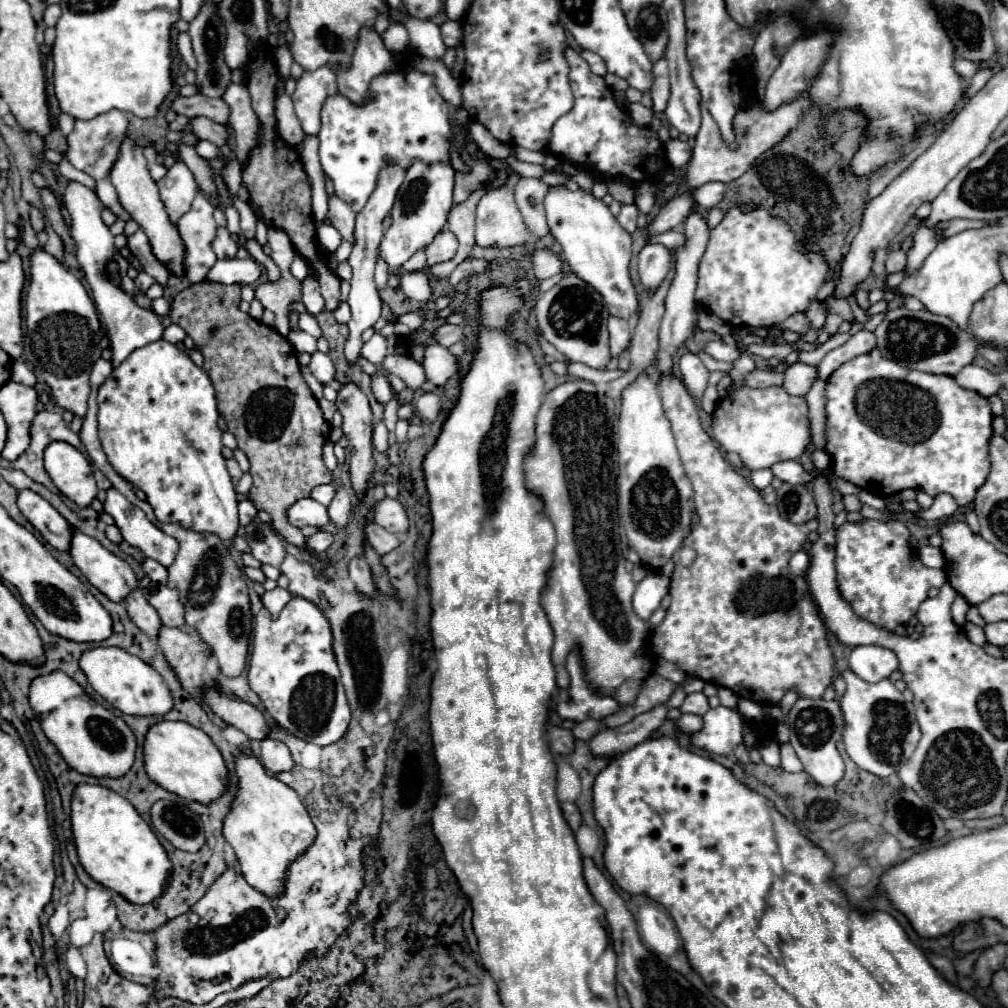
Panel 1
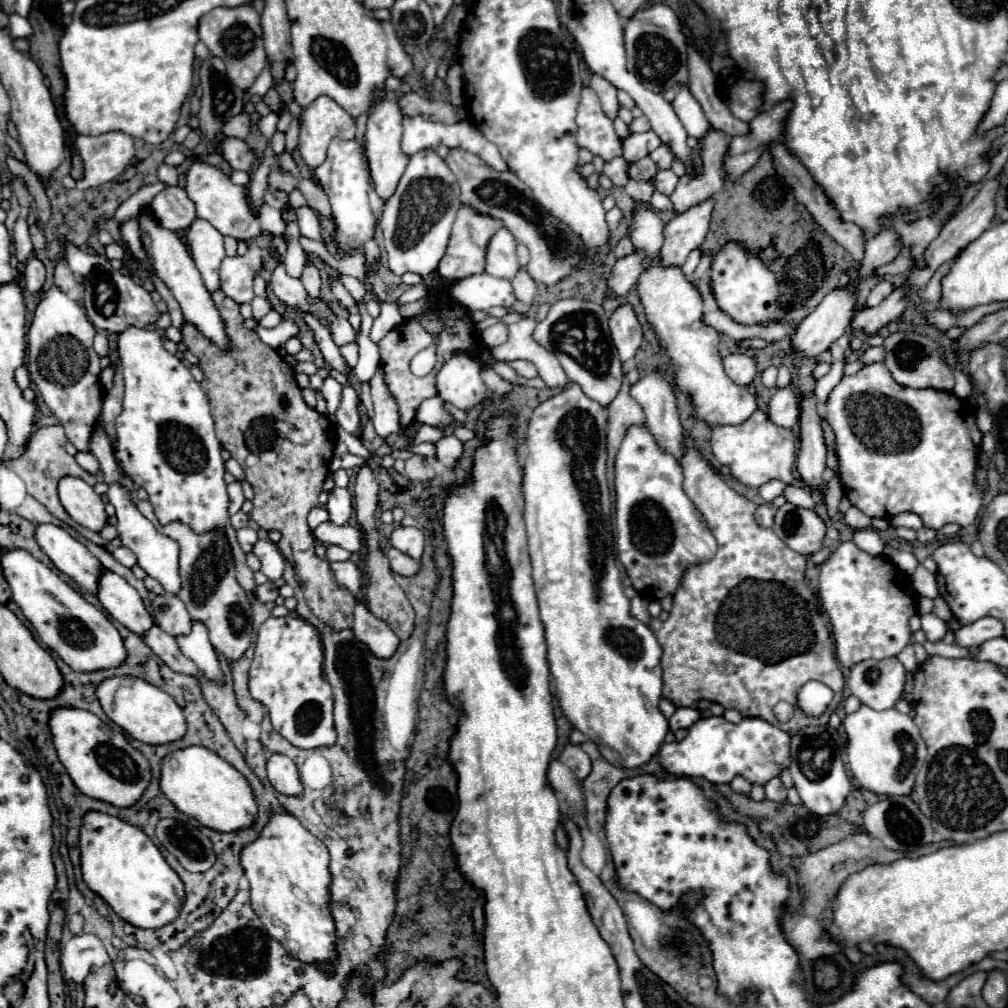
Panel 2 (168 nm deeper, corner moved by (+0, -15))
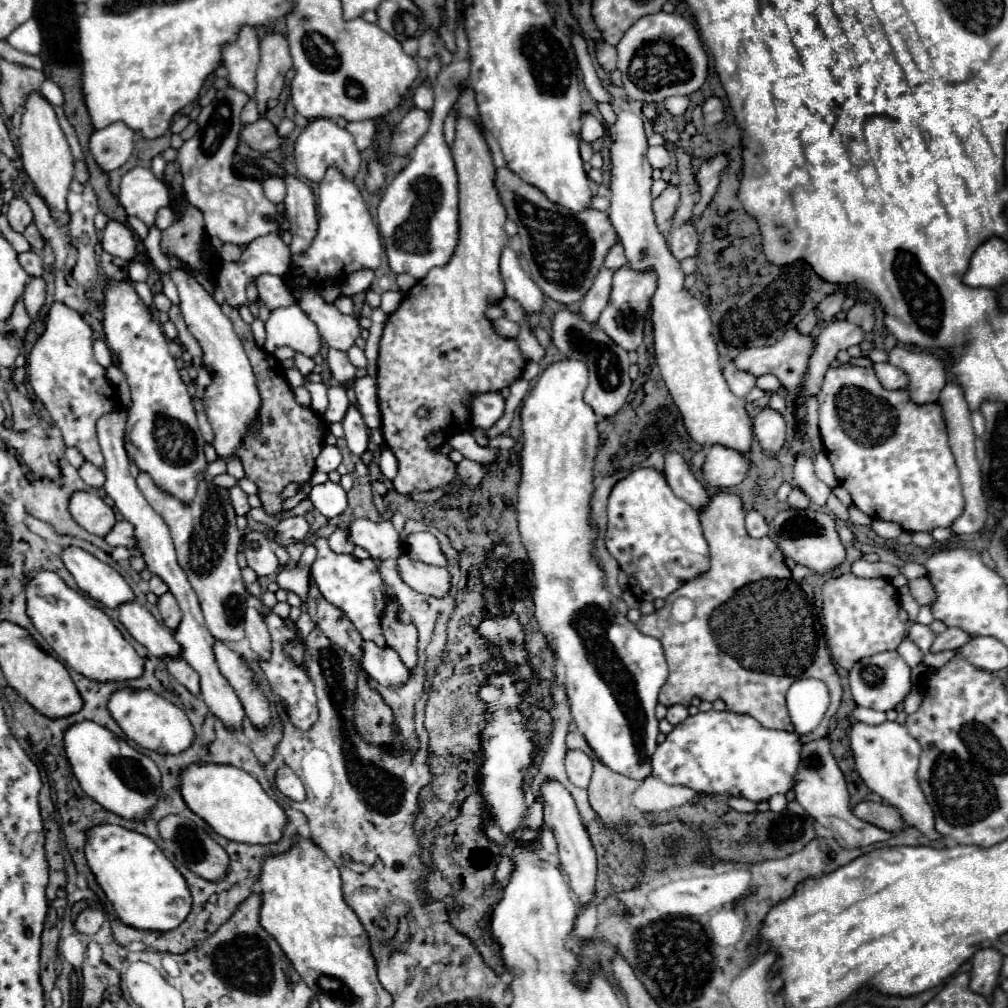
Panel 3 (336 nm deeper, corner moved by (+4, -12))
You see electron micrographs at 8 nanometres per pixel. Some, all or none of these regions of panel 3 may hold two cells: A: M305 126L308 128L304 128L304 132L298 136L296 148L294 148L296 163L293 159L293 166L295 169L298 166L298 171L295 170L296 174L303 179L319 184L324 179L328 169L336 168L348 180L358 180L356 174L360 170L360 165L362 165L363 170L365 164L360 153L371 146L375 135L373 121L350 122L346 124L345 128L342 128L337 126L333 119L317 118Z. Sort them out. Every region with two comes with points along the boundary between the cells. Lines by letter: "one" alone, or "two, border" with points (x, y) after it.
A: two, border (345, 128), (353, 140), (360, 152)

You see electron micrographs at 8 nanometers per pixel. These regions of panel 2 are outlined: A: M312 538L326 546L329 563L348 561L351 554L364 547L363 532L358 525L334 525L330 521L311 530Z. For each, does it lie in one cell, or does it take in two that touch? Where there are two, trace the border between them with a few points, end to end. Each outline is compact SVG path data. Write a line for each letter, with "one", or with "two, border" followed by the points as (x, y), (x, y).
A: two, border (326, 547), (329, 544), (336, 544), (351, 553)

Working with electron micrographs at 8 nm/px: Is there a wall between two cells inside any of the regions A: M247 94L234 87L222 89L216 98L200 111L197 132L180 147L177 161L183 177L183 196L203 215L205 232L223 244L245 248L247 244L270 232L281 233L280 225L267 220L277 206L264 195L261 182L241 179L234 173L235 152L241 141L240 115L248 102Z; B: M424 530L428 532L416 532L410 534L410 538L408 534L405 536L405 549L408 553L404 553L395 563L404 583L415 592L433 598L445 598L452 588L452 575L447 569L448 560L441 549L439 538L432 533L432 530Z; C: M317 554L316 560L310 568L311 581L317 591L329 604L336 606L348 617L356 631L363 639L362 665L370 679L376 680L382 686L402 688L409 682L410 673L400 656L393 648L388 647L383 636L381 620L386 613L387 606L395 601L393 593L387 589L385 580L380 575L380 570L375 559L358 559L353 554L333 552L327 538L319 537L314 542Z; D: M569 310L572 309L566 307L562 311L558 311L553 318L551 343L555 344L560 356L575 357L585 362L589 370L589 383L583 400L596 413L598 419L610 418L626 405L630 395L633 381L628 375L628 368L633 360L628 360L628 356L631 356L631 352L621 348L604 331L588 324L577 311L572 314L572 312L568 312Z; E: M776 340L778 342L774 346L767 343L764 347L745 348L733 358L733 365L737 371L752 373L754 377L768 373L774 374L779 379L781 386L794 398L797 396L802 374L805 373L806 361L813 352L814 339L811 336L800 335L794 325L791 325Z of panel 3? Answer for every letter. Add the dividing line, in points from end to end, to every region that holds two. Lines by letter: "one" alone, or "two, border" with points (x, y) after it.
A: one
B: two, border (407, 554), (413, 559), (446, 567)
C: two, border (363, 641), (368, 640), (379, 647), (384, 647), (386, 644)
D: one
E: one

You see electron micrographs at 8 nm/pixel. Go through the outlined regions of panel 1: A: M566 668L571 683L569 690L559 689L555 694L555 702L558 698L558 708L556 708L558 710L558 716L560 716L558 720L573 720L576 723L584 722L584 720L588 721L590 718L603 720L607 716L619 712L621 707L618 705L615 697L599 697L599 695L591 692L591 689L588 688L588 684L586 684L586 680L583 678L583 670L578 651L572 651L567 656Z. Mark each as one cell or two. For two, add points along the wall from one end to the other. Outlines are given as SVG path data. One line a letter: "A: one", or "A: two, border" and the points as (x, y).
A: one

